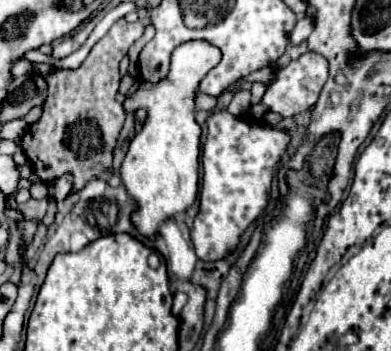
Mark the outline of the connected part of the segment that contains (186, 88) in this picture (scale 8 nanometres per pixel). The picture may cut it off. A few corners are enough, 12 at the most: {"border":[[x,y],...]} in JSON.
{"border":[[207,40],[173,50],[155,84],[121,180],[149,238],[197,198],[199,82],[219,62]]}

